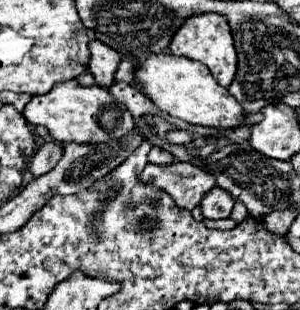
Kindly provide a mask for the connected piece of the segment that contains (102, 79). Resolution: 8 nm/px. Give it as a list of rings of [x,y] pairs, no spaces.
[[[97,39],[89,43],[89,51],[91,51],[89,71],[93,73],[97,85],[109,87],[113,83],[113,75],[117,71],[117,65],[121,61],[121,55],[115,49],[99,43]]]

